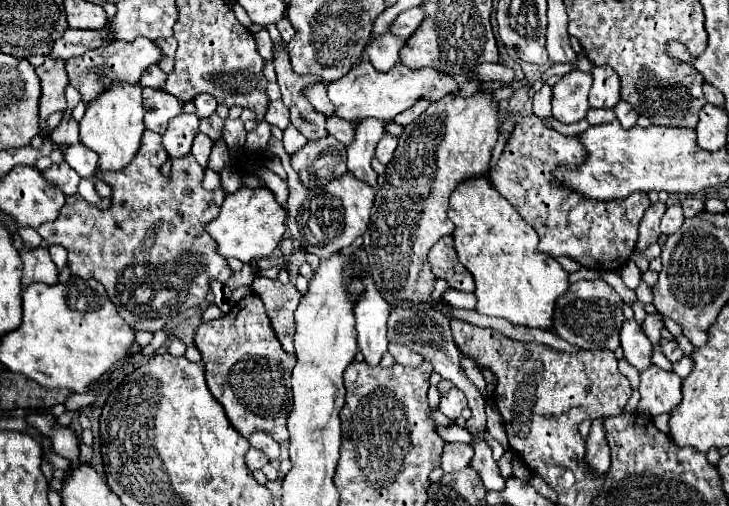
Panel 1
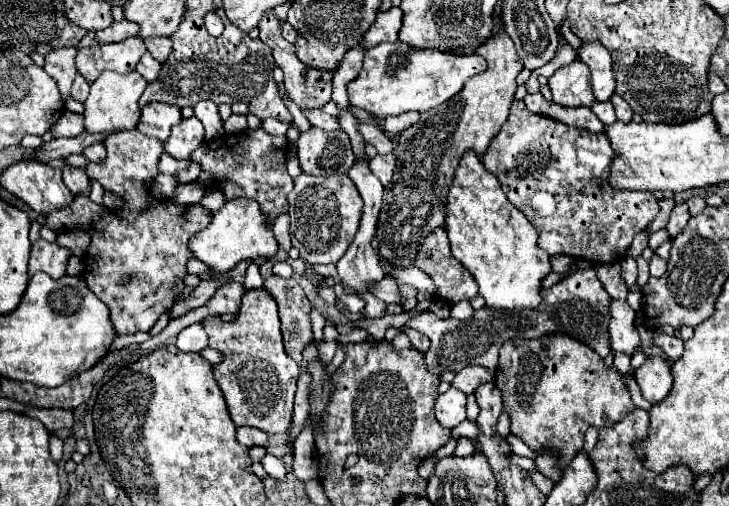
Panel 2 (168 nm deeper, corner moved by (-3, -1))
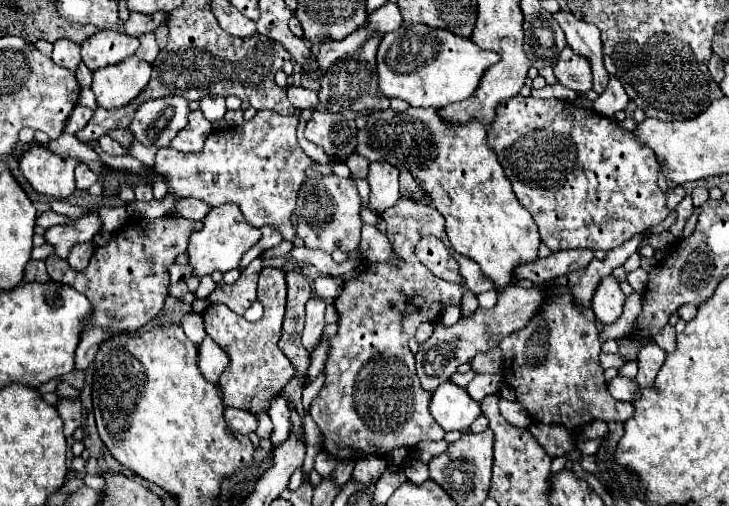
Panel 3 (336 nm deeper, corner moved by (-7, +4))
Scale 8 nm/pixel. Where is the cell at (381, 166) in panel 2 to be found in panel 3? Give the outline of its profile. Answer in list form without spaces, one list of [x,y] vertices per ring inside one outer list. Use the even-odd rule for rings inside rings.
[[[374,161],[370,163],[370,171],[366,179],[372,189],[368,203],[370,209],[382,213],[396,205],[396,201],[400,199],[400,189],[398,189],[398,169],[394,165]]]

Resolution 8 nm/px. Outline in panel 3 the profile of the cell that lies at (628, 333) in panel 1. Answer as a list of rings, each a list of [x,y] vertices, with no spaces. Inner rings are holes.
[[[606,275],[600,279],[594,297],[592,297],[592,311],[602,323],[614,323],[622,315],[626,295],[620,291],[620,285],[614,275]]]

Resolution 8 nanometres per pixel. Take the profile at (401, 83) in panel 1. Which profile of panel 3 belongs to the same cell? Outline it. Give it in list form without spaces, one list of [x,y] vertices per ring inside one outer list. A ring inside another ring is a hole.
[[[402,25],[394,33],[386,33],[378,49],[380,89],[386,97],[400,97],[412,107],[446,107],[468,99],[484,71],[500,61],[494,51],[480,49],[470,37],[460,37],[446,29],[428,25]]]

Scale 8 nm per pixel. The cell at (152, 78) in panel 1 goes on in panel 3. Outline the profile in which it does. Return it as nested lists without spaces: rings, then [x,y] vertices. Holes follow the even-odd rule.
[[[146,33],[146,35],[140,35],[140,47],[136,49],[136,55],[148,63],[152,63],[158,55],[158,45],[156,45],[156,39],[154,39],[154,33]]]

